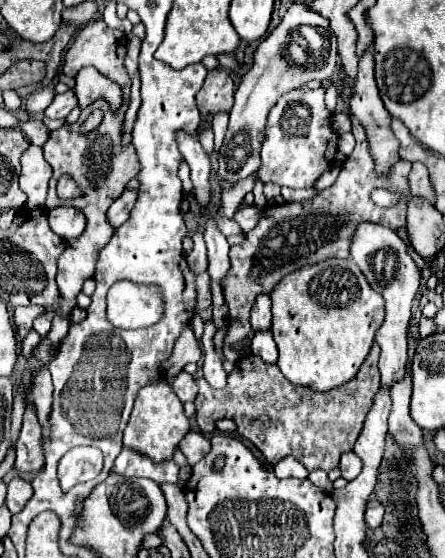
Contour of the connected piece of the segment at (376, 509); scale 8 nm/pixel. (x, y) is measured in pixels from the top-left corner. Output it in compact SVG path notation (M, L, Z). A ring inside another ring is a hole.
M372 498L368 502L368 508L366 508L366 524L374 530L382 524L382 518L384 518L384 506L378 500Z

